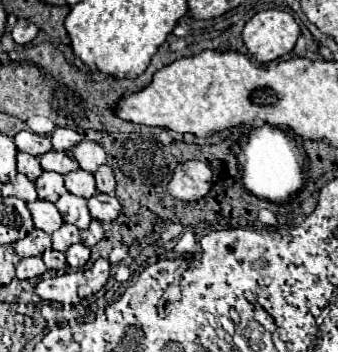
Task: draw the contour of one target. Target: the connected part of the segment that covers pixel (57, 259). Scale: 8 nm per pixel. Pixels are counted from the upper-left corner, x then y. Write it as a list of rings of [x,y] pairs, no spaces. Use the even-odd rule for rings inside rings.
[[[49,249],[43,253],[43,261],[47,265],[47,269],[53,269],[53,271],[63,271],[67,267],[65,263],[65,255],[55,251],[55,249]]]

